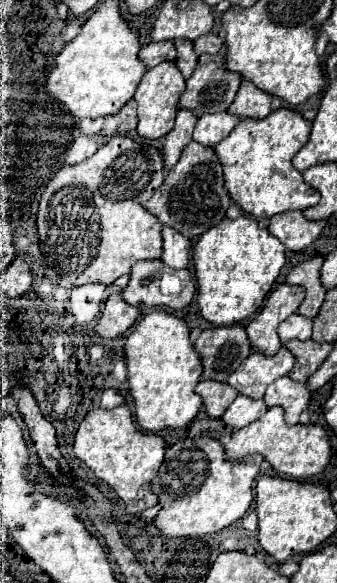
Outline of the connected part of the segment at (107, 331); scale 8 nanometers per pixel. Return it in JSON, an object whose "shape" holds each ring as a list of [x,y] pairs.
{"shape":[[[110,294],[102,312],[102,318],[96,326],[96,332],[102,338],[114,338],[122,336],[138,318],[140,310],[136,306],[126,304],[126,300],[120,294]]]}

